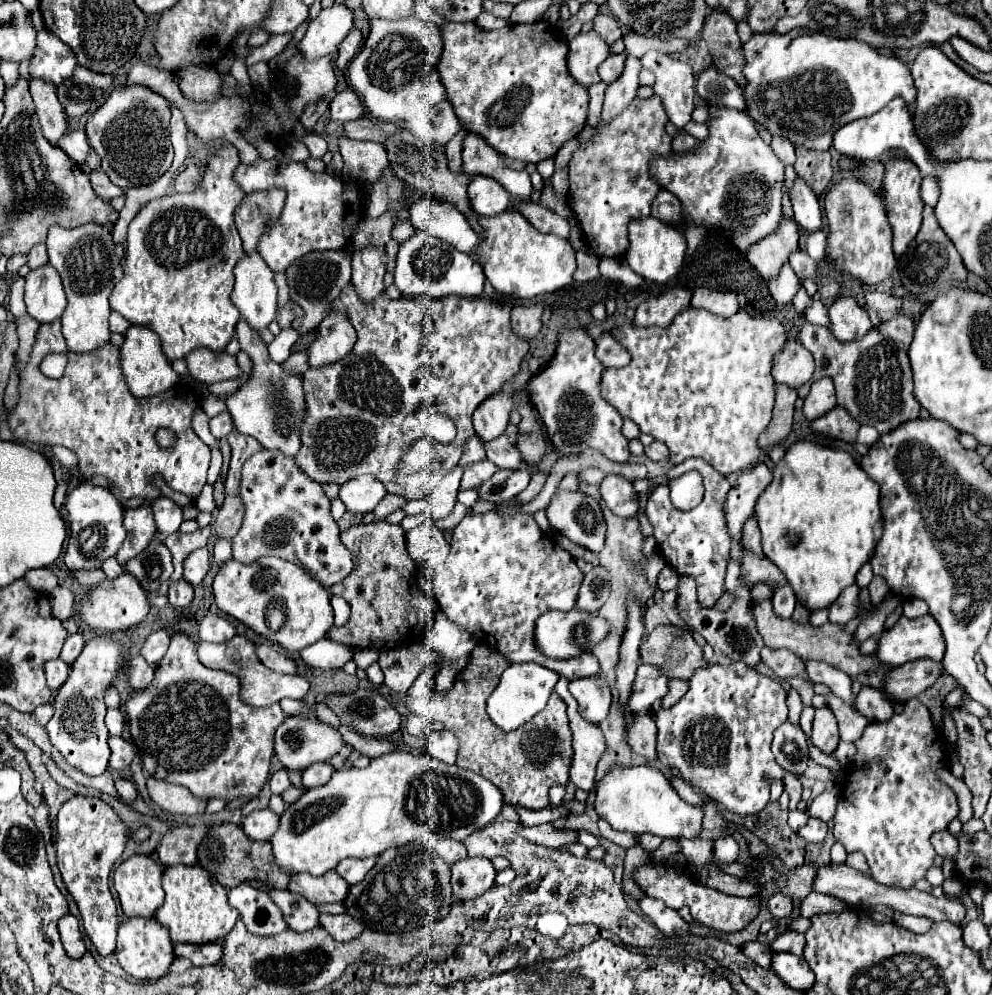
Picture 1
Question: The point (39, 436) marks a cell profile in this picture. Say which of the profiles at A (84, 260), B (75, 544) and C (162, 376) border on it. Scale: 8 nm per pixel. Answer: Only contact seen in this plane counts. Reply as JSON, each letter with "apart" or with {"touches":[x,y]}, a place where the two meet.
{"A":{"touches":[69,347]},"B":{"touches":[115,499]},"C":{"touches":[126,384]}}

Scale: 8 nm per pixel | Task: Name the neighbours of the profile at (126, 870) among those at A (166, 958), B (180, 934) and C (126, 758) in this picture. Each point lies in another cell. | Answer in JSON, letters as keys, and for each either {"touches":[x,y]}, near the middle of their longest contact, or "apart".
{"A":{"touches":[140,917]},"B":{"touches":[163,892]},"C":"apart"}

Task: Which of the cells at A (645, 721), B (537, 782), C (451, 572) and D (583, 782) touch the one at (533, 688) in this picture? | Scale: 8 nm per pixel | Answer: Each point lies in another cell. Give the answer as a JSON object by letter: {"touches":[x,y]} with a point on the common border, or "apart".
{"A":"apart","B":{"touches":[520,724]},"C":{"touches":[538,663]},"D":{"touches":[555,683]}}

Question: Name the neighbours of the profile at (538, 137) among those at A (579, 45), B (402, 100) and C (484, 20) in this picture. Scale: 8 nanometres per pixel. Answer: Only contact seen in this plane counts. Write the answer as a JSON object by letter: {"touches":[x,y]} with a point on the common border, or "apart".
{"A":{"touches":[569,73]},"B":{"touches":[439,63]},"C":{"touches":[490,30]}}

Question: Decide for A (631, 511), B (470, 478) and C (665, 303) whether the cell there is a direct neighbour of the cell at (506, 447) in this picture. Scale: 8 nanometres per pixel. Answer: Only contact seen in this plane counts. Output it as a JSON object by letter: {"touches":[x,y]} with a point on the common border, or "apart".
{"A":"apart","B":{"touches":[492,463]},"C":"apart"}

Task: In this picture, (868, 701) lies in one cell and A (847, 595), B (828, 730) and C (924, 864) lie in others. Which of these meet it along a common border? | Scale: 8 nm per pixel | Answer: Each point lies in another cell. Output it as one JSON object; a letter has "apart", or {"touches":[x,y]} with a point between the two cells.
{"A":"apart","B":"apart","C":{"touches":[882,721]}}

